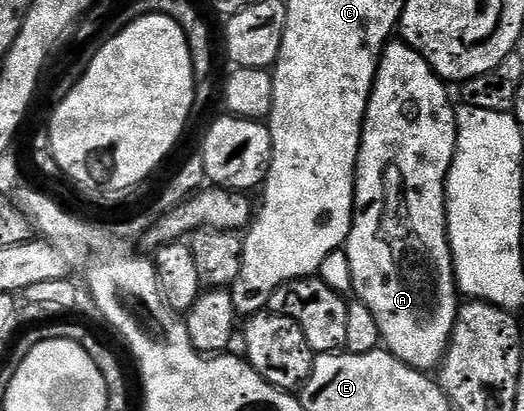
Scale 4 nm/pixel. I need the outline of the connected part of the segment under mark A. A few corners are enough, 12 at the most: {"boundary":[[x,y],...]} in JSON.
{"boundary":[[410,44],[377,61],[343,249],[380,343],[440,365],[457,108]]}

